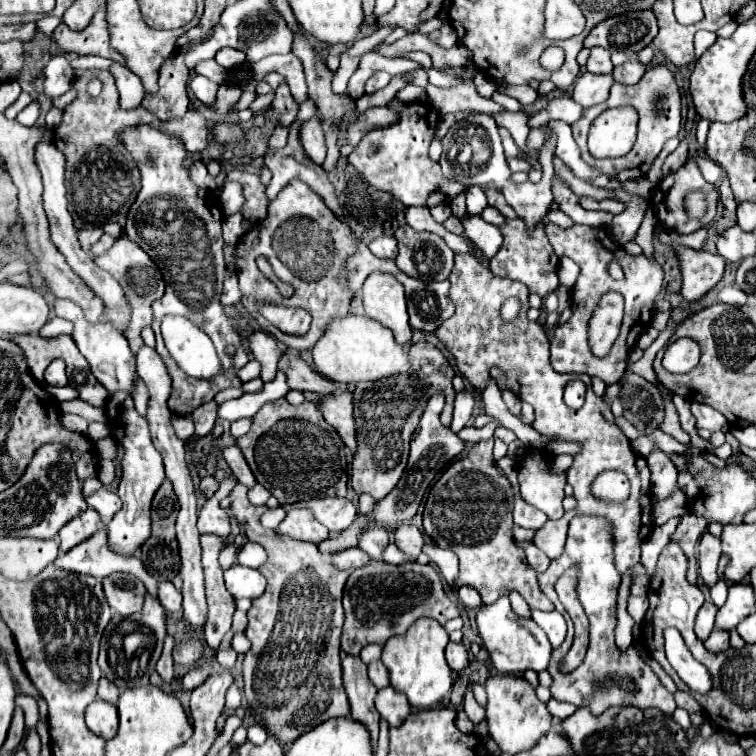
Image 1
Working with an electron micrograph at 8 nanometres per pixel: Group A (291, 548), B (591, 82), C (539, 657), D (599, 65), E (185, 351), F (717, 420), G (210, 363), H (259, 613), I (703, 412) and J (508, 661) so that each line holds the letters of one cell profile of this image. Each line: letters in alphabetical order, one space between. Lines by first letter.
A H
B
C J
D
E G
F I

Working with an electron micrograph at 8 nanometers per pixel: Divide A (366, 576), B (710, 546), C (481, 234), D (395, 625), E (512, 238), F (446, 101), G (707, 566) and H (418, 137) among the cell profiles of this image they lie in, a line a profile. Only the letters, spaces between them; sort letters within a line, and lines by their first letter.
A D
B G
C
E
F
H

